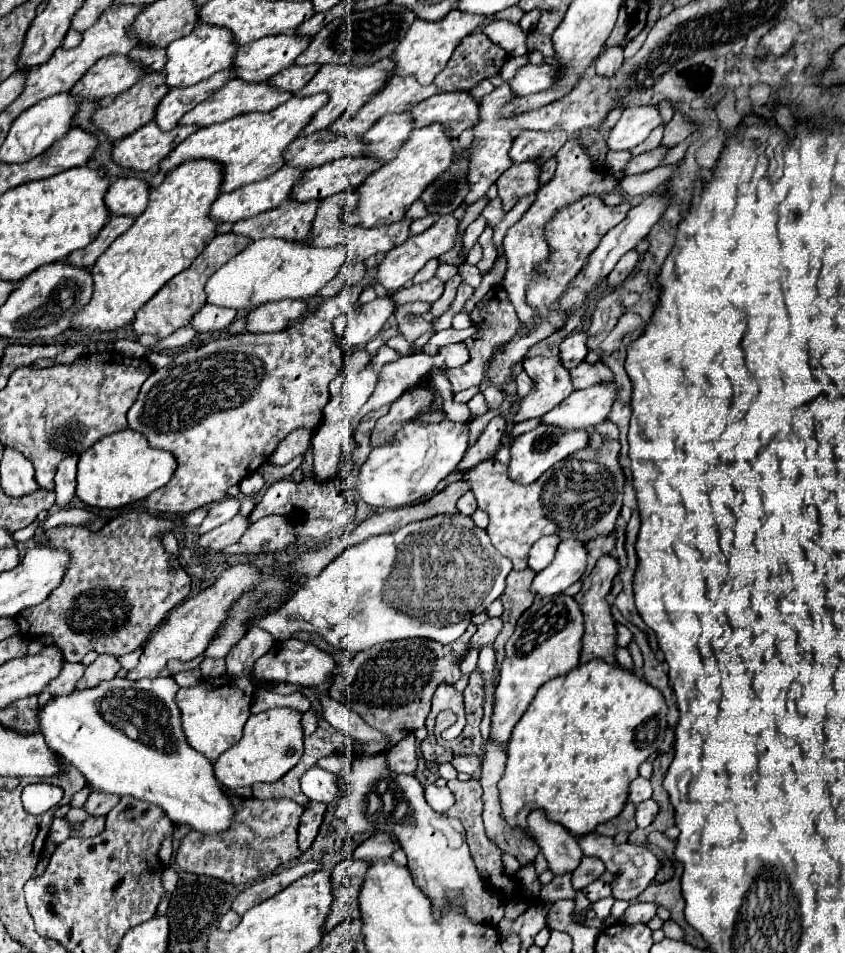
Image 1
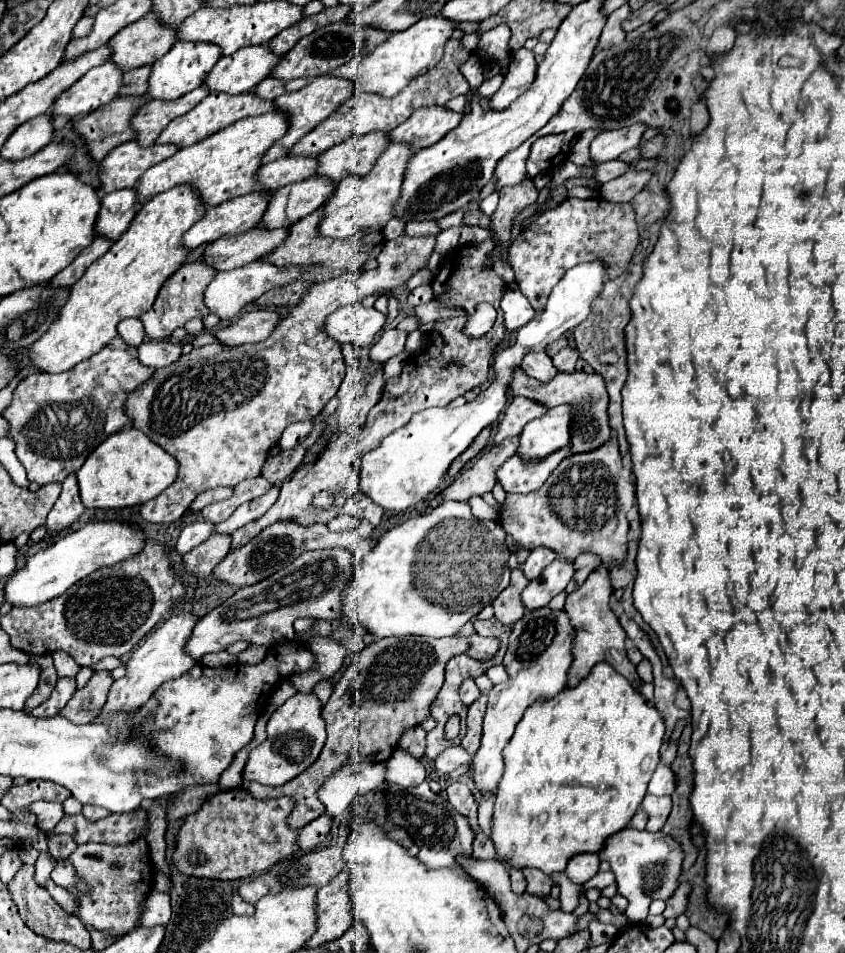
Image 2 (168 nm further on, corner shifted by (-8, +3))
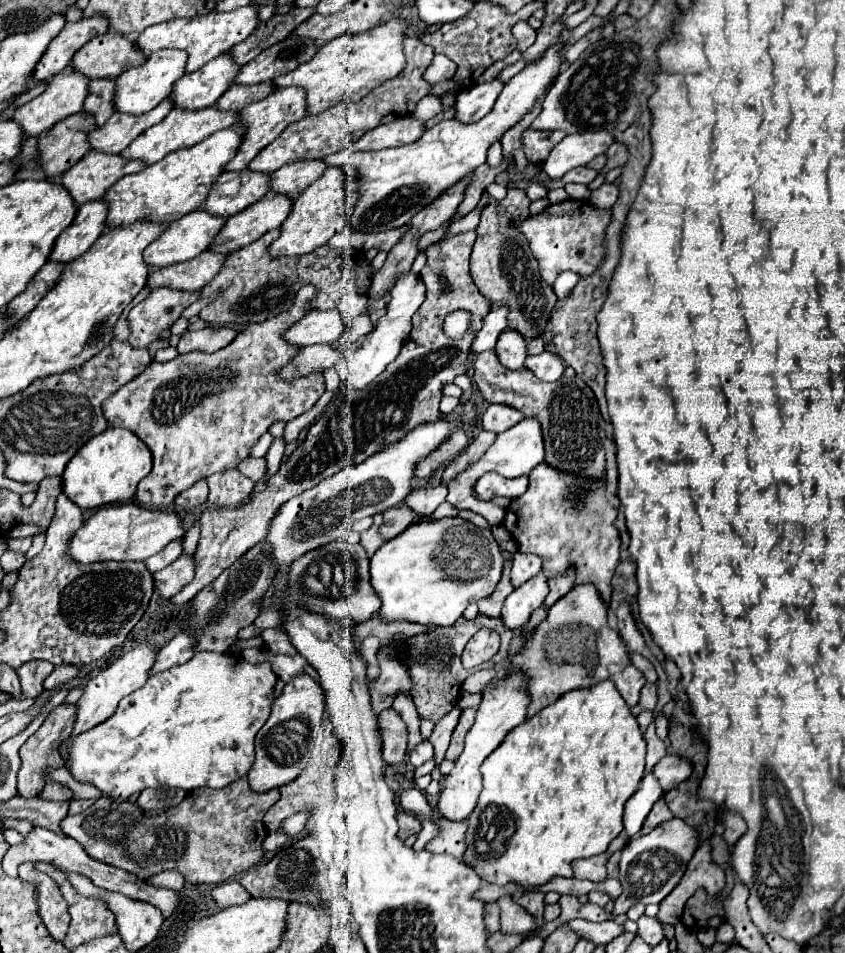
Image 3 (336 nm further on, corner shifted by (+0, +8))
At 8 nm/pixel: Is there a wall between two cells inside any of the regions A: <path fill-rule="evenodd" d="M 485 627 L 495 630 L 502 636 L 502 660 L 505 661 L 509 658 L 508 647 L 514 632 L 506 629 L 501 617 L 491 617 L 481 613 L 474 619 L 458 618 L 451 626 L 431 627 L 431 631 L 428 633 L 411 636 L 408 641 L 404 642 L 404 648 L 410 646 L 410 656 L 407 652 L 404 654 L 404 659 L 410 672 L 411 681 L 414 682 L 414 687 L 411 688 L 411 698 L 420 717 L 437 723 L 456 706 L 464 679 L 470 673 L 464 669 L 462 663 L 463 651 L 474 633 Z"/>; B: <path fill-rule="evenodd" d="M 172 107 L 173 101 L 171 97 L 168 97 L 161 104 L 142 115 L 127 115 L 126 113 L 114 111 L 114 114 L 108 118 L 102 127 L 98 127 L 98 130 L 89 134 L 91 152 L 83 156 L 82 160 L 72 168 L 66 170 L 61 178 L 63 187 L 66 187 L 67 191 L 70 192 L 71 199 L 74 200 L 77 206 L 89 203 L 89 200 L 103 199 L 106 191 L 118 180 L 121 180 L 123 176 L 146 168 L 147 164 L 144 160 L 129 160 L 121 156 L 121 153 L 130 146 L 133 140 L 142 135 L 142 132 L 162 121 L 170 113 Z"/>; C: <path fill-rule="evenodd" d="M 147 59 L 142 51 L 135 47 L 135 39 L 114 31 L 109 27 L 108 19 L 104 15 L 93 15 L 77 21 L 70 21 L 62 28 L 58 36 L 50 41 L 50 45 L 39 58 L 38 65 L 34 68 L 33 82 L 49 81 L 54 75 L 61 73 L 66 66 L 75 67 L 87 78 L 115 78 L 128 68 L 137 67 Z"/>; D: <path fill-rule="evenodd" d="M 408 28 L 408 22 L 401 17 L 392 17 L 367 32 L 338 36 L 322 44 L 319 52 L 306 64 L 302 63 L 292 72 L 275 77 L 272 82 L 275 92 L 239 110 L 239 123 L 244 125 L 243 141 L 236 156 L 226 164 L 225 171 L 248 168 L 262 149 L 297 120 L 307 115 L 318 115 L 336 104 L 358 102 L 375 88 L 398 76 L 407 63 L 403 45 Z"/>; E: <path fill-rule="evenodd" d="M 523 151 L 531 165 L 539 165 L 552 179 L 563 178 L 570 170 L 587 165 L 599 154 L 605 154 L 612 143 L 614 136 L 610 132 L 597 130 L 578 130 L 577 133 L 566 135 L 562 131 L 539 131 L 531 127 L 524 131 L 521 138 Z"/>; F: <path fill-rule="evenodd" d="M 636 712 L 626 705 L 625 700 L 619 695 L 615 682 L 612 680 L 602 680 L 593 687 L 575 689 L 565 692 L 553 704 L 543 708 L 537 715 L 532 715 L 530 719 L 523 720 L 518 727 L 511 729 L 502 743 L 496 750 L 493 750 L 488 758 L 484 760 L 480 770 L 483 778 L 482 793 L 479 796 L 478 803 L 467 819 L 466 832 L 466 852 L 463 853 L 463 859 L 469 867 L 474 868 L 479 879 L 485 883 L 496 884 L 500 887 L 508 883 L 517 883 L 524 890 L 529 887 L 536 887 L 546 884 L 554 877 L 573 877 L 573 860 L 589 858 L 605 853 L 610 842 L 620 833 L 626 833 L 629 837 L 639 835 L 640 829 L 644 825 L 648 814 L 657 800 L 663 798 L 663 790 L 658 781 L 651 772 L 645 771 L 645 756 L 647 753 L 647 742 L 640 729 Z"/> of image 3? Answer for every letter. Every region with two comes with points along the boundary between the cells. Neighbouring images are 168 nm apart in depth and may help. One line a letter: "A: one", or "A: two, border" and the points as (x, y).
A: one
B: two, border (91, 149), (107, 151), (111, 154), (120, 154)
C: two, border (109, 27), (105, 32), (87, 42), (72, 57), (71, 63)
D: two, border (275, 89), (286, 86), (299, 86), (306, 95), (307, 114)
E: two, border (567, 135), (553, 147), (545, 160), (539, 165)
F: two, border (646, 772), (641, 777), (634, 793), (624, 804), (622, 815), (622, 830), (624, 832)

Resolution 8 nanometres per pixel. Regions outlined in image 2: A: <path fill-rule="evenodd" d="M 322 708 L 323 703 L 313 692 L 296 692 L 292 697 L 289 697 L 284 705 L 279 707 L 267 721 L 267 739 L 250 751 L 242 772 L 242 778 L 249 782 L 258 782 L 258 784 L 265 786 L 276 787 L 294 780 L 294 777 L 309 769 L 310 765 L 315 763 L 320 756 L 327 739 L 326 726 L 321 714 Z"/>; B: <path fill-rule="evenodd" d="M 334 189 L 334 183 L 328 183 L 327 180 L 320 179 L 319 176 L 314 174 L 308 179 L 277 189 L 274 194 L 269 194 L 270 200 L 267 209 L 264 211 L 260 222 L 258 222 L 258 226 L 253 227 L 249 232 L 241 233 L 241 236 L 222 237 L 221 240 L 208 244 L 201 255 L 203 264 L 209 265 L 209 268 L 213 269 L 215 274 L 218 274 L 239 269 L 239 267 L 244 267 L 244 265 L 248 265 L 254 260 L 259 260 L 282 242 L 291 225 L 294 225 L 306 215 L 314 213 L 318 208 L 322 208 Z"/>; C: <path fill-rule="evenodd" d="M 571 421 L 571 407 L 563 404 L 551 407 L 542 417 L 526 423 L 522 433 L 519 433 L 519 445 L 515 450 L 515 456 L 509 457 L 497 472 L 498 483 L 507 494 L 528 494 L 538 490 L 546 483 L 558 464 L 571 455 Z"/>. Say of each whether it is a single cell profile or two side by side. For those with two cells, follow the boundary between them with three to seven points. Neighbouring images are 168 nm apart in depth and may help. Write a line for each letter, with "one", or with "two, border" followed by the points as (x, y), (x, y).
A: one
B: two, border (258, 226), (264, 229), (277, 228), (279, 226), (287, 228)
C: two, border (568, 446), (551, 452), (535, 463), (524, 463), (515, 456)

